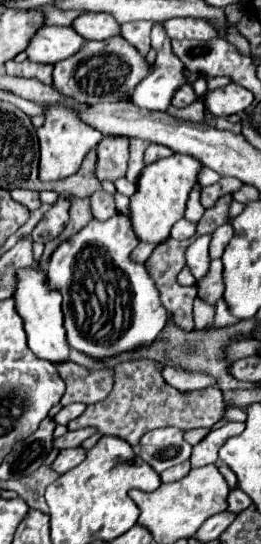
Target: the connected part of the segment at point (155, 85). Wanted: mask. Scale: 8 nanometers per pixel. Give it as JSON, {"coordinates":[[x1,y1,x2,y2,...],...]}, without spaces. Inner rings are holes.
{"coordinates":[[156,22,152,28,152,46,158,50,158,68,138,84,138,88,130,94,130,102,144,110,166,110,174,92,186,84,182,74,184,64,170,52,170,38,166,36,162,22]]}

